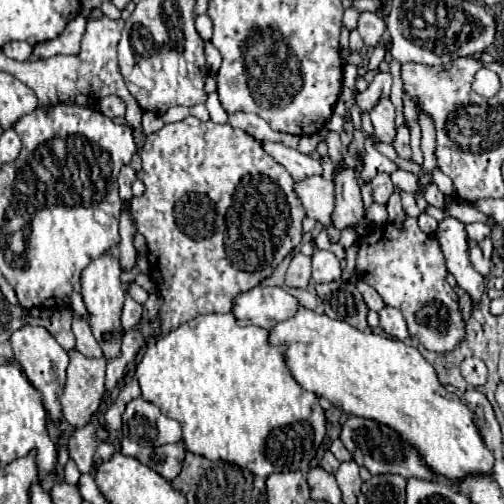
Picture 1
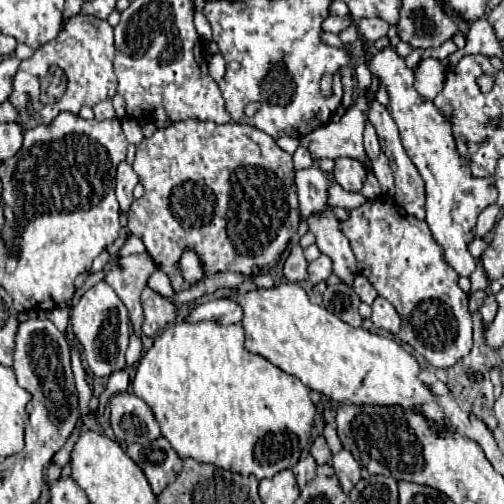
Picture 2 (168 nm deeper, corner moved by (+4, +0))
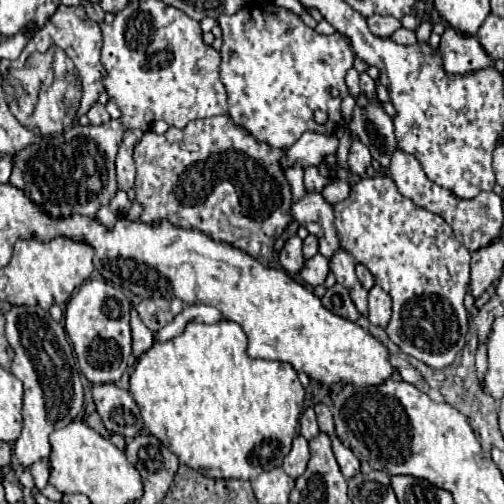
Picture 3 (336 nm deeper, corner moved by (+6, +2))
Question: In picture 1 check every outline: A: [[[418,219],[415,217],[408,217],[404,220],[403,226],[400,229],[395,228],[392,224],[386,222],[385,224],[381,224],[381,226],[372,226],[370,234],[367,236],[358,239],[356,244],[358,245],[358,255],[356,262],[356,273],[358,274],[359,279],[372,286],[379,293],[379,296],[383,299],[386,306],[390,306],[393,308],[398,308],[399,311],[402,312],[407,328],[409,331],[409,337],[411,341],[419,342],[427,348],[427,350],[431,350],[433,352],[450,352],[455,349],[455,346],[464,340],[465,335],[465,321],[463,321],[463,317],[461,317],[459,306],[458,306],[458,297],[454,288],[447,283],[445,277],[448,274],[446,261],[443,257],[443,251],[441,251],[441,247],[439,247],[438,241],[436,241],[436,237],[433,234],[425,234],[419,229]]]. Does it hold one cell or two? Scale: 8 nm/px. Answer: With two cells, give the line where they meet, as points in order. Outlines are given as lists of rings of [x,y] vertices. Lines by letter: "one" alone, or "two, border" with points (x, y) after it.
A: one

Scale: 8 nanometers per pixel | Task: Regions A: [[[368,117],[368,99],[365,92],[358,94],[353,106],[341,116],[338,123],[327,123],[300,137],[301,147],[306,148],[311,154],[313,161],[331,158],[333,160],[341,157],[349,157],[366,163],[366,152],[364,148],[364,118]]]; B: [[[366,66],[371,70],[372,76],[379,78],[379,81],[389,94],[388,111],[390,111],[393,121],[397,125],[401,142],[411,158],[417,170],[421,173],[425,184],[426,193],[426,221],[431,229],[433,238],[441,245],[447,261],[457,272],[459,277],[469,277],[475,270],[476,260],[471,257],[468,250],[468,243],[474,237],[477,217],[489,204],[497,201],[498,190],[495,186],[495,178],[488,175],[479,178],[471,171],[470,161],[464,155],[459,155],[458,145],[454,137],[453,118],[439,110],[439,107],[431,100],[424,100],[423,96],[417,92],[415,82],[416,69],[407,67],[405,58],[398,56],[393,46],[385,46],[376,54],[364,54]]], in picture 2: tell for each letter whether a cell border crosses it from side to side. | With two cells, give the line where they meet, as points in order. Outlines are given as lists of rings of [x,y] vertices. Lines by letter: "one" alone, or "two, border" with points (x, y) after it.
A: one
B: one

